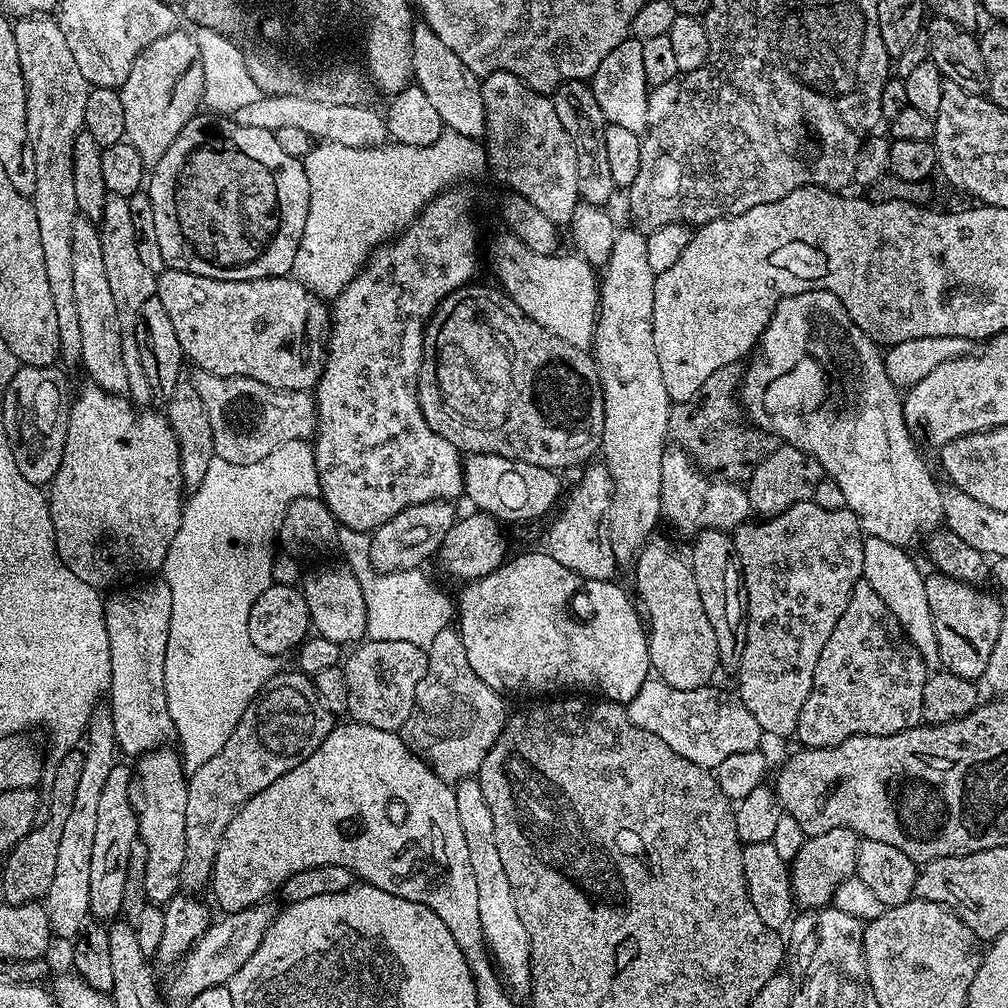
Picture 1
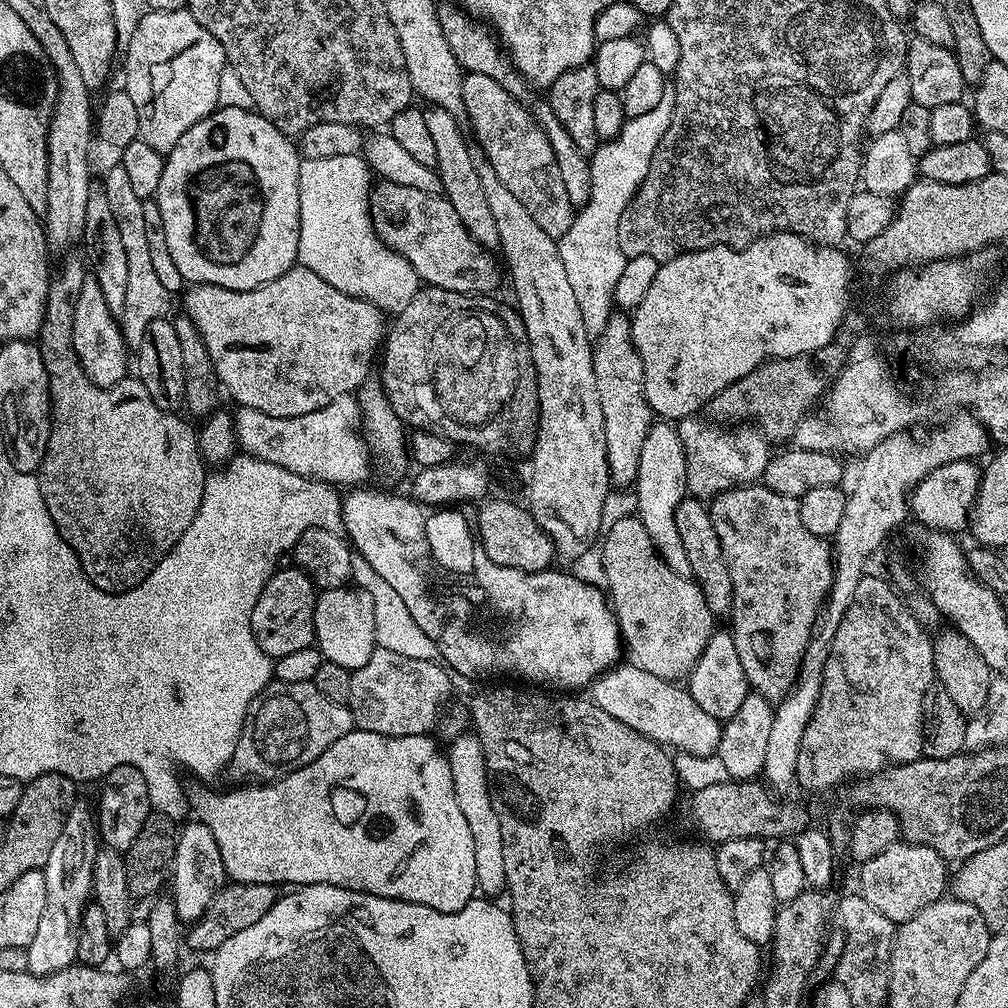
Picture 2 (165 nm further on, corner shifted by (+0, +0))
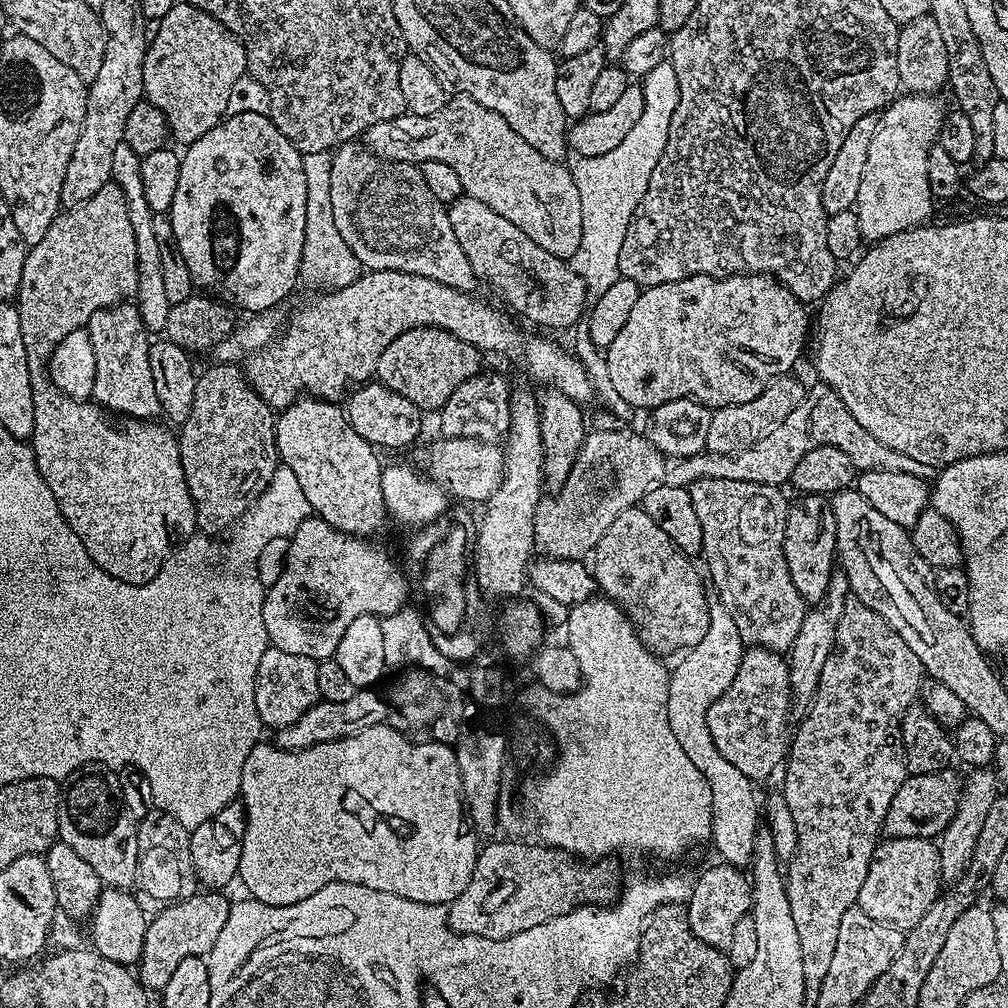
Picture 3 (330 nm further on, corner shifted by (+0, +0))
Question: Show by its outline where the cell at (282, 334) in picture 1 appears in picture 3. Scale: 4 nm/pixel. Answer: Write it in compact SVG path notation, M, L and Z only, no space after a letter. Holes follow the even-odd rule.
M368 270L357 280L350 282L350 286L334 288L320 295L322 296L317 300L302 305L289 320L286 320L282 335L275 343L253 355L243 365L242 371L247 376L248 383L273 410L288 408L303 396L315 396L317 400L343 401L349 390L367 384L375 377L382 350L386 350L386 346L390 346L390 342L394 342L398 334L406 334L406 330L411 328L444 328L450 334L454 334L454 338L462 338L462 342L473 344L481 353L501 352L504 356L517 355L524 363L525 370L538 383L549 384L549 389L562 393L581 406L587 405L588 399L593 399L590 378L582 362L576 359L569 349L567 352L566 349L559 348L540 336L523 336L506 315L500 313L494 305L479 300L472 292L454 290L442 282L434 282L434 278L409 272Z

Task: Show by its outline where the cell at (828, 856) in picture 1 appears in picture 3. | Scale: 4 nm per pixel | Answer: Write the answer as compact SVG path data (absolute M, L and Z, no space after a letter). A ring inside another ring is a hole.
M952 771L905 775L902 786L898 786L898 794L894 794L894 802L890 802L890 810L886 810L883 835L889 840L919 836L924 840L932 840L944 832L960 808L962 776Z

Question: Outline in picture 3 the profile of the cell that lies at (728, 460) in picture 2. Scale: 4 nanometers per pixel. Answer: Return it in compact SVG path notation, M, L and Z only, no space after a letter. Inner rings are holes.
M792 374L780 377L766 386L764 392L750 402L715 409L710 418L705 449L714 454L730 456L734 452L754 446L754 442L758 442L767 432L774 430L774 426L778 426L778 422L782 422L782 418L786 418L786 414L790 414L790 410L794 410L794 406L798 406L798 402L804 400L805 385L800 385L794 377Z

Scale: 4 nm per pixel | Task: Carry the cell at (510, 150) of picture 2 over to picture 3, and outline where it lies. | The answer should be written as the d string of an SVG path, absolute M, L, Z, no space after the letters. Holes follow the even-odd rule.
M453 95L432 116L395 116L386 122L370 126L362 137L363 147L379 156L381 160L392 160L396 164L415 164L417 166L437 160L446 162L458 179L462 181L464 195L486 202L490 210L502 214L509 222L514 222L522 234L527 234L533 242L538 242L542 250L550 250L559 260L571 261L572 255L582 242L582 201L578 199L578 186L574 186L571 171L563 163L542 158L522 134L514 134L510 122L494 110L486 110L474 98Z

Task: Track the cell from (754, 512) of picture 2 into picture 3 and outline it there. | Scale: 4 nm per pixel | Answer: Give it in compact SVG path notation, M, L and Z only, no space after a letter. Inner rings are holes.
M702 478L698 482L694 482L688 488L690 494L690 502L694 502L694 510L698 514L698 522L702 522L702 560L708 563L708 576L712 579L712 584L716 587L714 596L720 600L726 610L729 611L730 617L734 618L734 623L738 626L741 640L746 646L759 646L769 648L771 652L781 654L787 653L792 647L794 638L798 638L800 627L802 626L802 618L806 611L806 605L802 594L798 594L798 590L794 587L794 582L790 582L790 570L786 566L786 558L784 557L784 531L786 530L786 518L788 517L789 497L784 497L779 487L775 484L759 484L758 482L734 482L730 478Z

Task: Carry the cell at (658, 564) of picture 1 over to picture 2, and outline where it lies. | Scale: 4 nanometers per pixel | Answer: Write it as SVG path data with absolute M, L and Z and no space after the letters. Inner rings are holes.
M630 514L630 516L620 516L612 525L607 525L606 531L602 536L602 566L606 566L606 596L612 606L612 613L616 616L616 625L620 628L620 635L622 637L623 647L630 655L631 663L635 664L637 668L646 670L650 674L654 674L658 678L663 680L670 680L673 682L679 681L679 676L682 678L687 677L692 668L699 660L699 656L703 654L703 650L706 648L706 644L714 631L714 617L710 606L706 606L706 598L702 594L702 590L696 585L696 581L686 578L680 578L677 574L674 574L673 570L667 566L663 558L656 552L655 544L650 540L650 535L646 534L646 528L639 520L636 514Z

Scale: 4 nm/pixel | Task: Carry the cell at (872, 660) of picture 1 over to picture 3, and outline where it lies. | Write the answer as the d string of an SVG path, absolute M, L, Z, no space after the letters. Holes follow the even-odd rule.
M848 599L816 696L807 705L796 737L791 737L783 769L782 791L798 828L798 846L786 868L786 887L802 949L805 1005L818 1002L818 990L838 946L842 914L856 907L858 890L866 882L866 870L882 836L886 810L904 781L900 723L910 705L917 703L925 679L918 654L902 642L886 618L860 600Z

